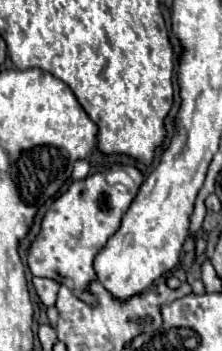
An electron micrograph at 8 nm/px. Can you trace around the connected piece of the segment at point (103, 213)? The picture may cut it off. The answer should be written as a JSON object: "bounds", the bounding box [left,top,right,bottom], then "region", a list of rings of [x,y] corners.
{"bounds":[28,167,142,305],"region":[[[126,167],[128,175],[134,181],[134,187],[124,185],[108,185],[106,183],[106,171],[94,173],[92,177],[74,181],[66,193],[62,193],[46,211],[40,233],[28,247],[28,267],[32,275],[54,279],[72,293],[76,293],[82,301],[88,305],[96,305],[96,297],[88,293],[88,285],[96,281],[96,273],[92,269],[92,261],[96,253],[106,245],[106,241],[112,237],[112,233],[118,229],[118,221],[130,207],[132,199],[136,197],[140,183],[142,183],[142,171],[138,167]]]}

